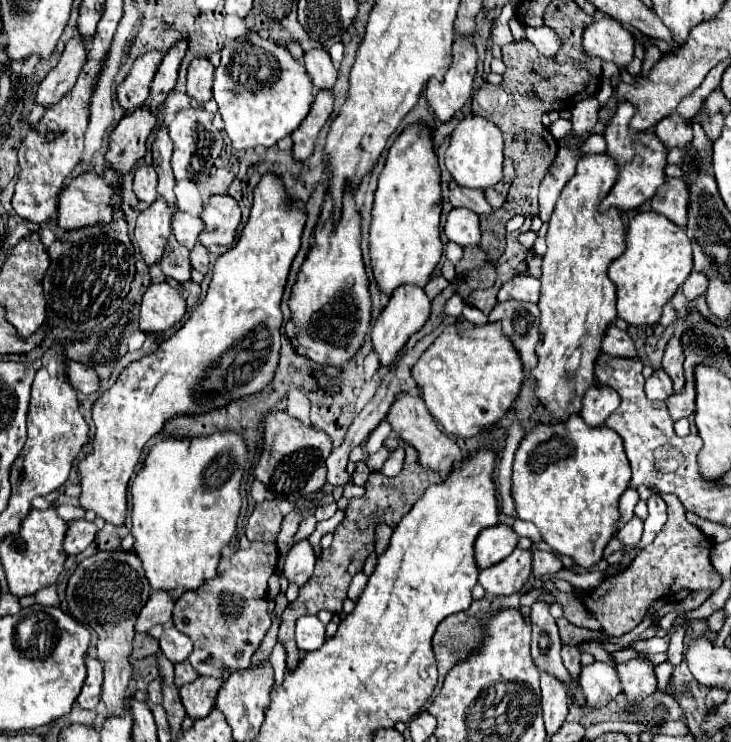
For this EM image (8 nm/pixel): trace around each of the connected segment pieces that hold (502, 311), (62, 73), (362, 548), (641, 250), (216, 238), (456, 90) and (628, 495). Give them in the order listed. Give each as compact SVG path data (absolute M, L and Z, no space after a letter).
M520 300L500 302L488 314L488 322L502 322L506 336L514 342L516 350L520 352L520 358L524 362L524 372L530 372L530 368L536 362L534 348L540 338L538 318L540 318L538 306Z
M76 36L66 42L66 48L64 48L58 64L42 80L36 102L44 104L44 106L58 102L70 88L74 88L74 82L76 82L84 62L86 62L86 44L82 42L82 38Z
M406 444L406 460L404 460L404 468L398 476L388 478L382 472L370 472L366 484L364 484L364 496L360 498L350 498L350 504L346 508L346 516L344 520L336 526L334 530L334 540L330 544L328 550L322 550L322 556L316 560L316 568L314 574L310 576L310 580L300 588L300 596L296 598L296 602L288 604L288 608L282 614L282 624L280 624L280 632L278 632L278 640L284 642L288 658L286 664L288 666L296 666L300 660L300 650L296 646L294 640L294 624L302 614L316 614L320 610L328 610L332 614L340 614L342 612L342 602L346 600L346 592L350 586L350 580L356 572L362 572L362 566L366 562L366 558L374 552L374 530L378 524L388 524L390 528L396 528L398 522L404 518L404 514L408 514L412 510L412 504L418 502L418 498L426 492L426 488L430 484L438 484L442 482L442 474L432 472L432 470L422 470L422 466L418 466L418 458L416 458L416 450Z
M640 212L626 230L626 250L608 266L608 276L616 286L618 316L628 324L652 326L658 322L664 304L684 284L692 272L692 246L686 232L662 214Z
M216 194L204 206L200 218L204 220L204 232L200 234L200 242L204 246L210 244L232 244L236 228L240 224L240 206L228 194Z
M456 36L450 56L452 62L444 82L428 82L426 86L428 106L438 122L448 122L462 110L472 94L472 80L476 74L478 54L470 38Z
M628 488L624 494L622 494L622 498L620 498L620 514L622 514L622 518L620 518L620 528L622 528L622 522L626 522L626 518L630 518L630 514L634 514L634 506L636 506L636 502L640 500L640 496L638 496L638 492L636 492L636 488Z

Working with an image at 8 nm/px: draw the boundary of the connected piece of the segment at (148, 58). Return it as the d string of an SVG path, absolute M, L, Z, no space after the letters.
M150 50L136 58L128 78L118 86L118 102L122 108L136 110L138 106L144 106L148 94L150 94L150 82L162 62L162 54L158 50Z

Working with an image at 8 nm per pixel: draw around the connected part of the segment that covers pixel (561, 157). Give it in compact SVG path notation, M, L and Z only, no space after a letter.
M560 142L560 150L556 154L556 160L552 162L552 166L548 168L548 174L544 176L544 180L540 182L540 192L538 192L538 218L542 222L548 222L554 210L554 204L562 192L562 188L566 186L566 182L574 176L574 168L576 168L576 156L578 156L578 148L564 148Z

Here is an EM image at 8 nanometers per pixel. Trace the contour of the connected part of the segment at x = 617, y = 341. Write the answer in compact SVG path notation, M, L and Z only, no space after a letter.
M616 324L608 328L602 340L602 350L614 358L636 358L636 348L632 338L628 336L628 332L620 330Z

